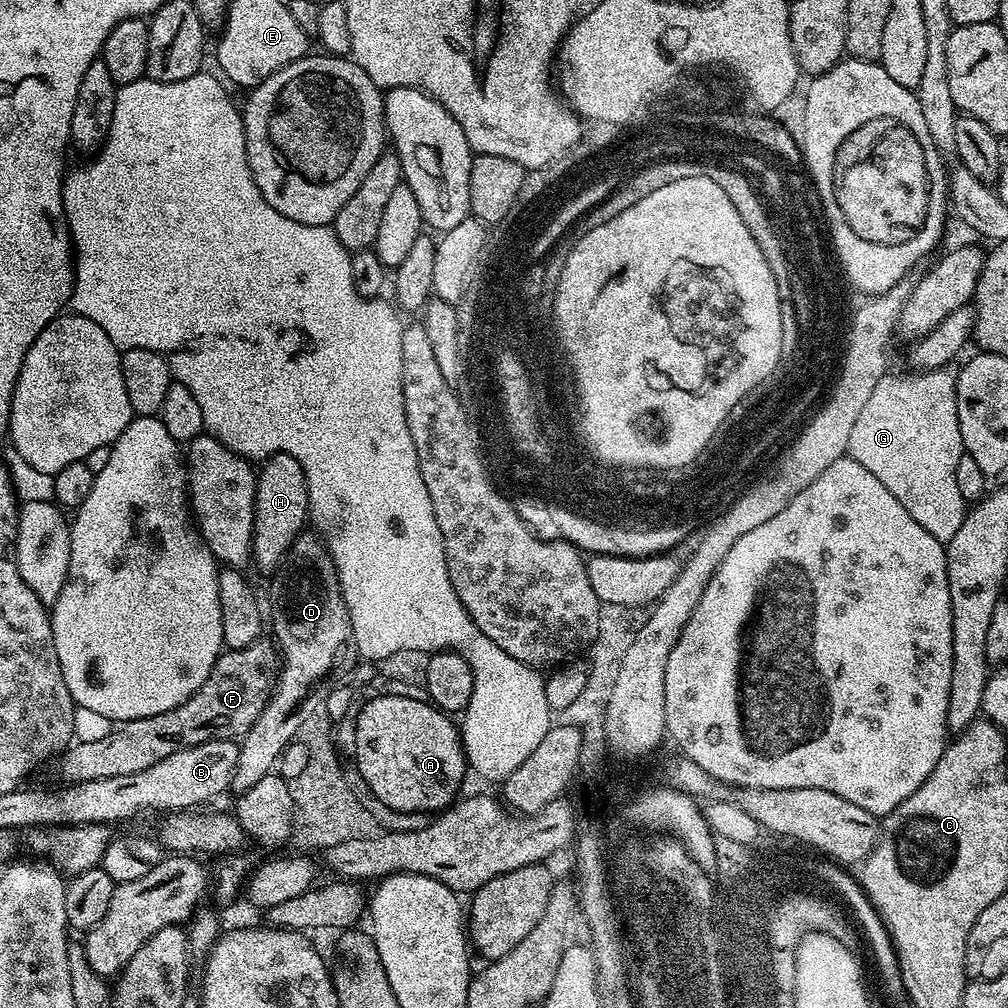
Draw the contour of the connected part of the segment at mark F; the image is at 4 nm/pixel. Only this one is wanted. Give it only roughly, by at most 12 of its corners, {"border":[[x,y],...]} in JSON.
{"border":[[271,639],[221,652],[186,702],[73,743],[61,778],[138,774],[236,740],[278,680]]}

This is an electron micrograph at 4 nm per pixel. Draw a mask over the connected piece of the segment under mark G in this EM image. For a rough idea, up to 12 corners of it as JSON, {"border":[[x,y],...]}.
{"border":[[956,372],[885,374],[847,455],[941,542],[962,530]]}

